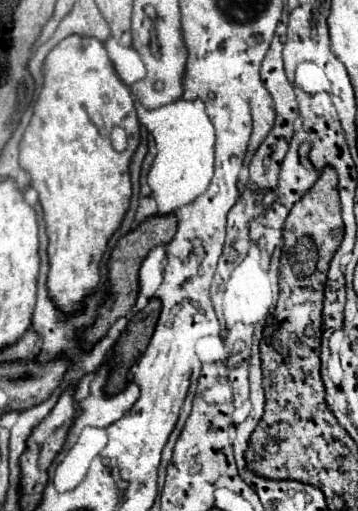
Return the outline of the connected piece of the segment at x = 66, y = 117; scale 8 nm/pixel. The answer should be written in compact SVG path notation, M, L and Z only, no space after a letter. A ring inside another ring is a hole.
M66 37L60 41L44 63L44 87L34 105L32 121L20 143L20 167L30 175L30 185L40 195L40 205L46 221L48 235L48 295L54 307L64 315L74 315L86 309L84 299L94 295L100 285L100 263L104 259L110 237L120 229L124 215L130 207L132 183L130 161L140 145L140 123L134 107L132 91L116 75L114 65L100 41L82 37ZM114 125L122 127L128 135L128 147L118 153L110 143Z

